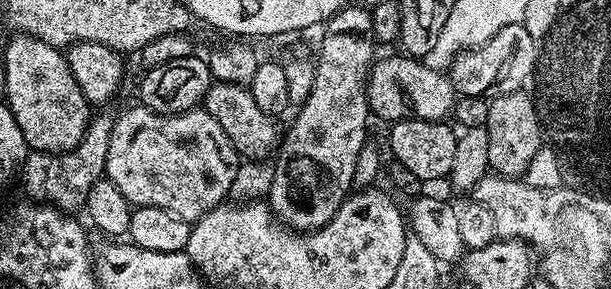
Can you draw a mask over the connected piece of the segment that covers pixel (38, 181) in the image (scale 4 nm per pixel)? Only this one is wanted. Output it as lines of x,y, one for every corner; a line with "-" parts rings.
94,114
89,121
85,136
69,151
45,152
30,150
23,160
25,191
30,200
57,207
66,213
77,213
91,193
91,185
103,178
107,148
111,145
114,116

